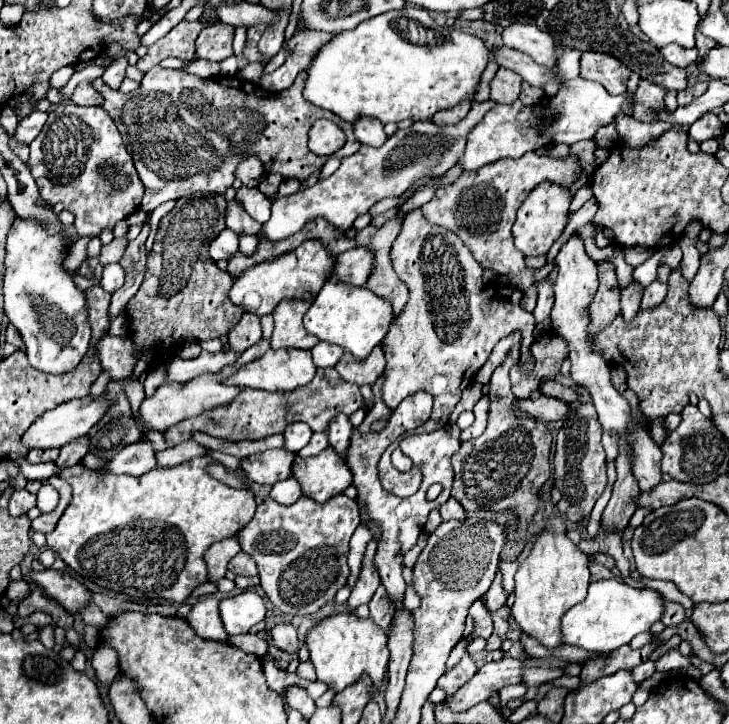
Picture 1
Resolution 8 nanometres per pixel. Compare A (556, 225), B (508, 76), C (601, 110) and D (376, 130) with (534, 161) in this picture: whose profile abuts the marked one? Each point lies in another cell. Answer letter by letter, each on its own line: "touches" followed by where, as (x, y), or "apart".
A: touches (522, 203)
B: apart
C: touches (499, 159)
D: apart

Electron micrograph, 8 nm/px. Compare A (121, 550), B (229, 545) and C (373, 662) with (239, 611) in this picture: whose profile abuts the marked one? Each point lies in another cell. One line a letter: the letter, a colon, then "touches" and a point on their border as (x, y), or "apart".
A: apart
B: apart
C: apart

